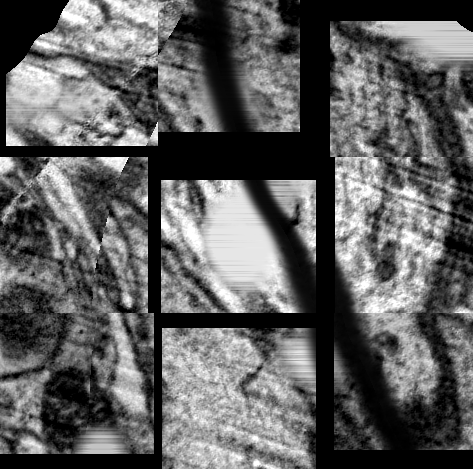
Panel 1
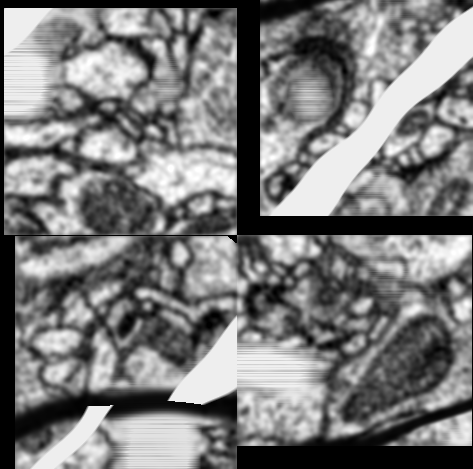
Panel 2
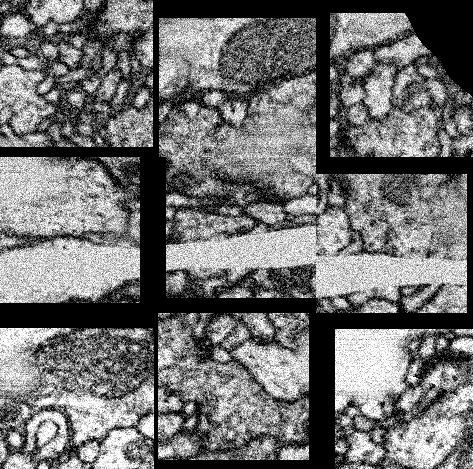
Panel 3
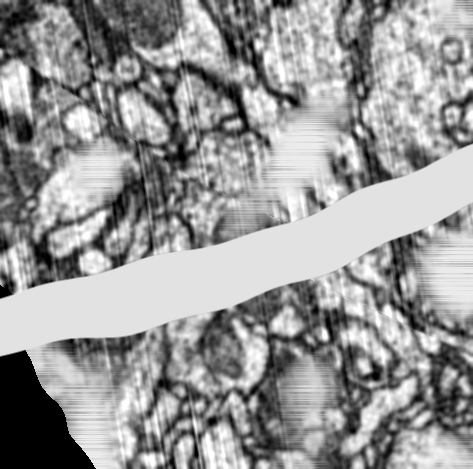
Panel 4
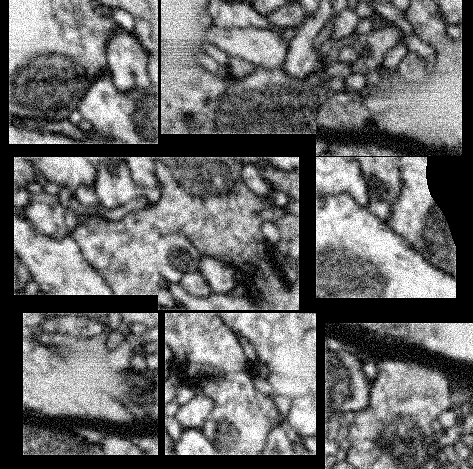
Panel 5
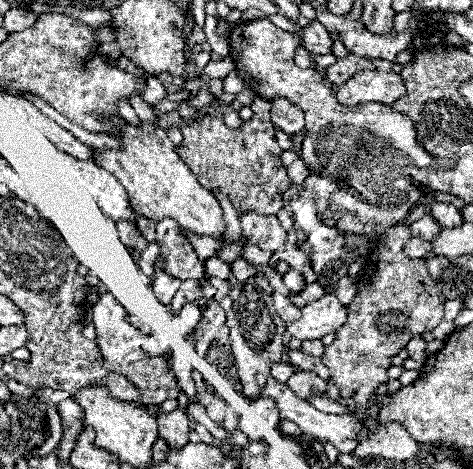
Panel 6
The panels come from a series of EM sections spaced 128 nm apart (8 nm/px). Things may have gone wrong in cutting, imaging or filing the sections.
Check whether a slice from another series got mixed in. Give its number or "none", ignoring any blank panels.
1

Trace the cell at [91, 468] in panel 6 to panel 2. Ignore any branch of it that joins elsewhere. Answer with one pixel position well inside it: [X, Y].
[30, 175]

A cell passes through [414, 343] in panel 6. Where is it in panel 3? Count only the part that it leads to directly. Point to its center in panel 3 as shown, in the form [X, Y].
[448, 144]

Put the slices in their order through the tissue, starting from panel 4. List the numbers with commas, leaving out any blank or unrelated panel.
4, 2, 5, 3, 6

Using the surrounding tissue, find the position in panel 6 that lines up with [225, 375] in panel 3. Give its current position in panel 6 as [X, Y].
[84, 346]

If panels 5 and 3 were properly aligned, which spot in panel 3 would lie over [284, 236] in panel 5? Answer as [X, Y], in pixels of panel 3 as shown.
[210, 341]

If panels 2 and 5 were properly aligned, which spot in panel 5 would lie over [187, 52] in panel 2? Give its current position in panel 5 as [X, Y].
[149, 214]

